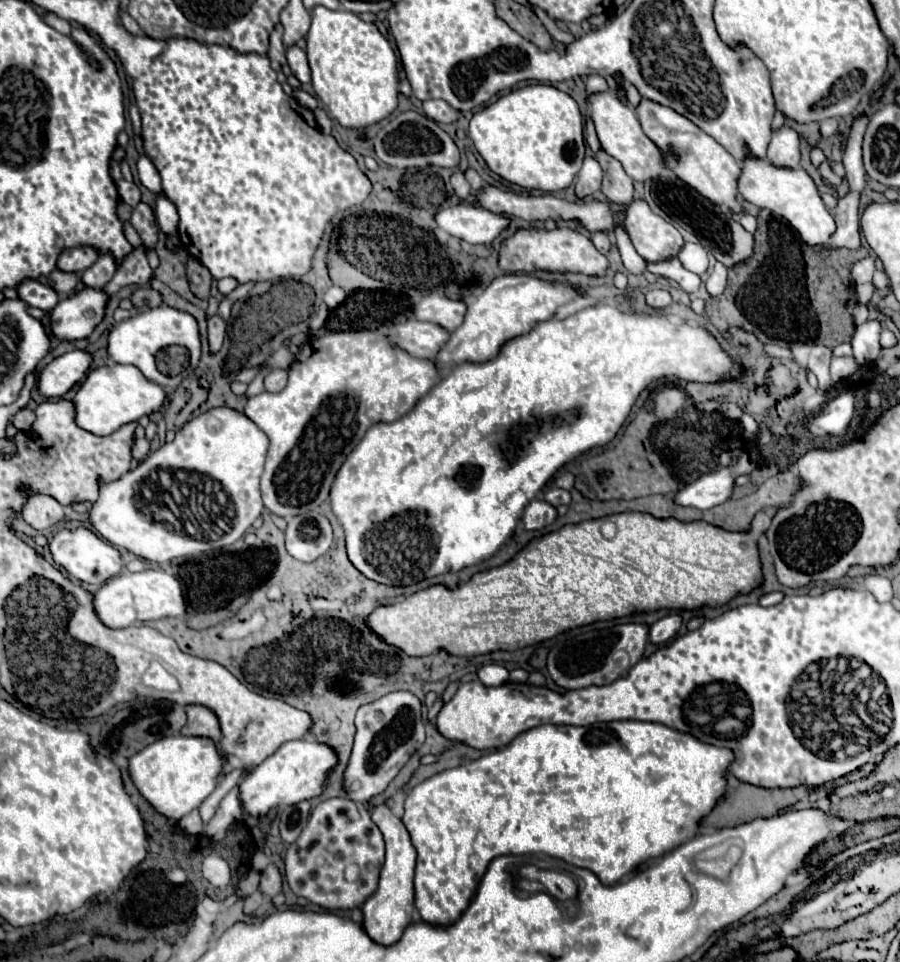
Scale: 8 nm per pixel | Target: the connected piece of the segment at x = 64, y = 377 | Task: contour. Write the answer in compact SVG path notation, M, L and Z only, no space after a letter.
M69 351L57 359L53 359L43 371L39 379L39 391L45 397L63 397L77 385L87 369L91 367L91 353L87 351Z

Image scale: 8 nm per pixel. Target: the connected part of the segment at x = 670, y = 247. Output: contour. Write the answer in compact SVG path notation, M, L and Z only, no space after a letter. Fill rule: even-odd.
M631 203L623 227L637 253L649 263L671 259L683 247L681 233L669 221L655 215L647 203Z

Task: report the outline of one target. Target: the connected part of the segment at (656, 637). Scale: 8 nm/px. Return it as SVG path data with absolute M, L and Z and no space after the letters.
M671 613L671 615L659 619L655 625L651 625L649 641L653 645L663 645L663 643L667 643L669 639L675 637L679 627L681 627L681 617L677 613Z

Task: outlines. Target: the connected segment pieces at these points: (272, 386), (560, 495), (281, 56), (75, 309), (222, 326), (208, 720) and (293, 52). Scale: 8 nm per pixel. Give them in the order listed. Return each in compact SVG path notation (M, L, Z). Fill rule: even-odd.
M271 369L265 375L265 391L269 393L277 393L287 385L287 371L283 369Z
M551 487L551 489L547 489L547 491L543 493L543 499L545 499L547 503L551 503L553 507L557 507L557 505L569 505L571 495L569 495L569 491L565 491L565 489Z
M277 25L269 35L269 61L273 69L281 69L285 65L285 45L283 45L283 27Z
M83 287L71 297L63 297L51 311L51 331L65 341L85 339L105 315L109 295L103 289Z
M219 313L209 317L209 347L211 347L211 353L221 349L221 343L223 343L223 337L225 337L225 329L227 329L227 323L225 323L225 319Z
M185 705L185 711L187 711L187 723L181 729L183 735L211 737L215 741L221 739L219 719L209 707L205 707L205 705Z
M291 45L287 49L287 63L293 71L293 75L303 83L309 85L311 83L311 71L309 71L309 63L307 63L307 55L303 49L299 49L297 45Z

